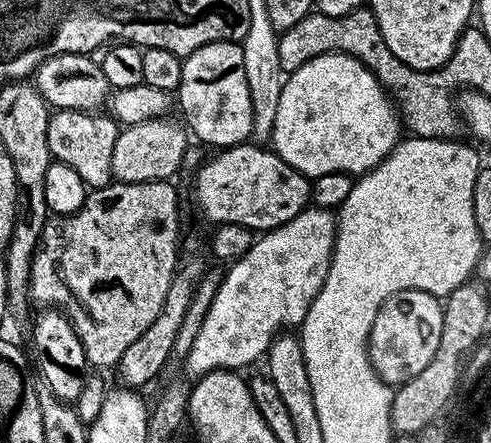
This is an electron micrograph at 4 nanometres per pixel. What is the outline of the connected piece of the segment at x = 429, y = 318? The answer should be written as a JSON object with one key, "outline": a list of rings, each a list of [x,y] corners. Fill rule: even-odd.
{"outline":[[[407,290],[396,299],[398,311],[380,311],[372,324],[369,357],[385,382],[401,385],[426,369],[439,349],[443,329],[443,306],[432,293]]]}

